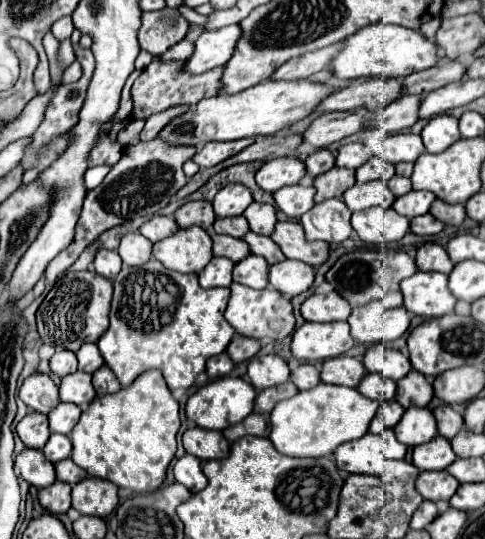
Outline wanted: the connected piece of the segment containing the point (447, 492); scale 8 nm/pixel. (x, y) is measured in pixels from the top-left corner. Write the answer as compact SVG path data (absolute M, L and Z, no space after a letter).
M446 470L423 471L416 478L416 490L422 494L424 500L438 502L438 500L450 500L458 488L458 480L452 478Z

